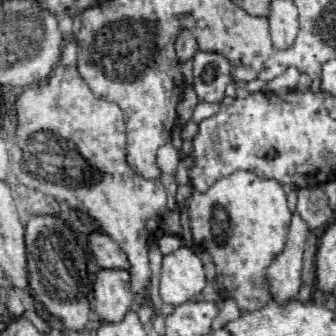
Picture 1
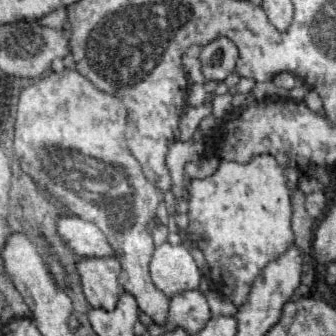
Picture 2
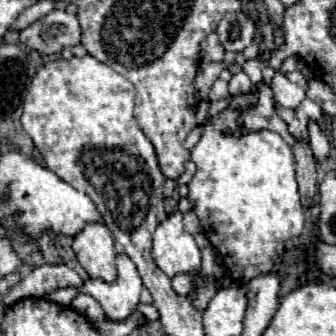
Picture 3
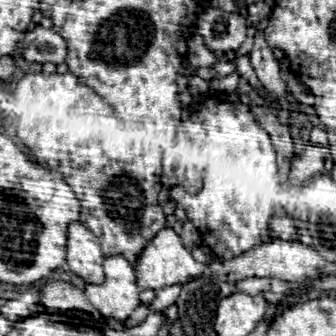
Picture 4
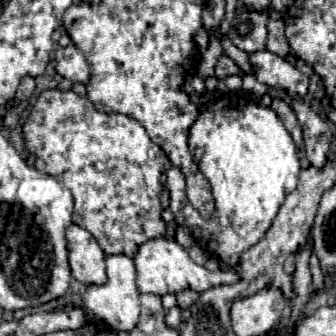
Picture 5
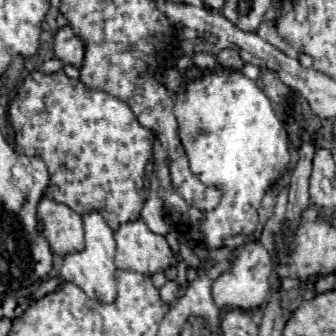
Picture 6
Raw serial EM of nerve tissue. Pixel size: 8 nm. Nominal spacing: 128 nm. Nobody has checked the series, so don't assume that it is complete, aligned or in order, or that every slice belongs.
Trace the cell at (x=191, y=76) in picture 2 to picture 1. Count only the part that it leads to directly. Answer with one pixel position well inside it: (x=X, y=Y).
(x=186, y=45)

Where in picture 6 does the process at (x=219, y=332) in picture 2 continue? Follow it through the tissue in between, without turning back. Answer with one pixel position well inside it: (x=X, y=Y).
(x=244, y=286)

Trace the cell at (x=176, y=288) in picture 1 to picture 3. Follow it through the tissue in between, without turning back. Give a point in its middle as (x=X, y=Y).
(x=175, y=251)

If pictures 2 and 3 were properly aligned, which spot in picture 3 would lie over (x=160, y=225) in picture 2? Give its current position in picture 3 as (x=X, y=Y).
(x=168, y=211)

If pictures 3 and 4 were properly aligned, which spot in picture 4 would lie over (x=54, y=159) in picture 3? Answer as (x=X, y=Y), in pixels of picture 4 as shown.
(x=52, y=176)

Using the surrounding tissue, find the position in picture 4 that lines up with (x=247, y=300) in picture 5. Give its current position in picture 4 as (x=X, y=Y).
(x=237, y=288)

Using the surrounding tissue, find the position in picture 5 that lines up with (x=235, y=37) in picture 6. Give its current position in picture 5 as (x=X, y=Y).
(x=245, y=50)

